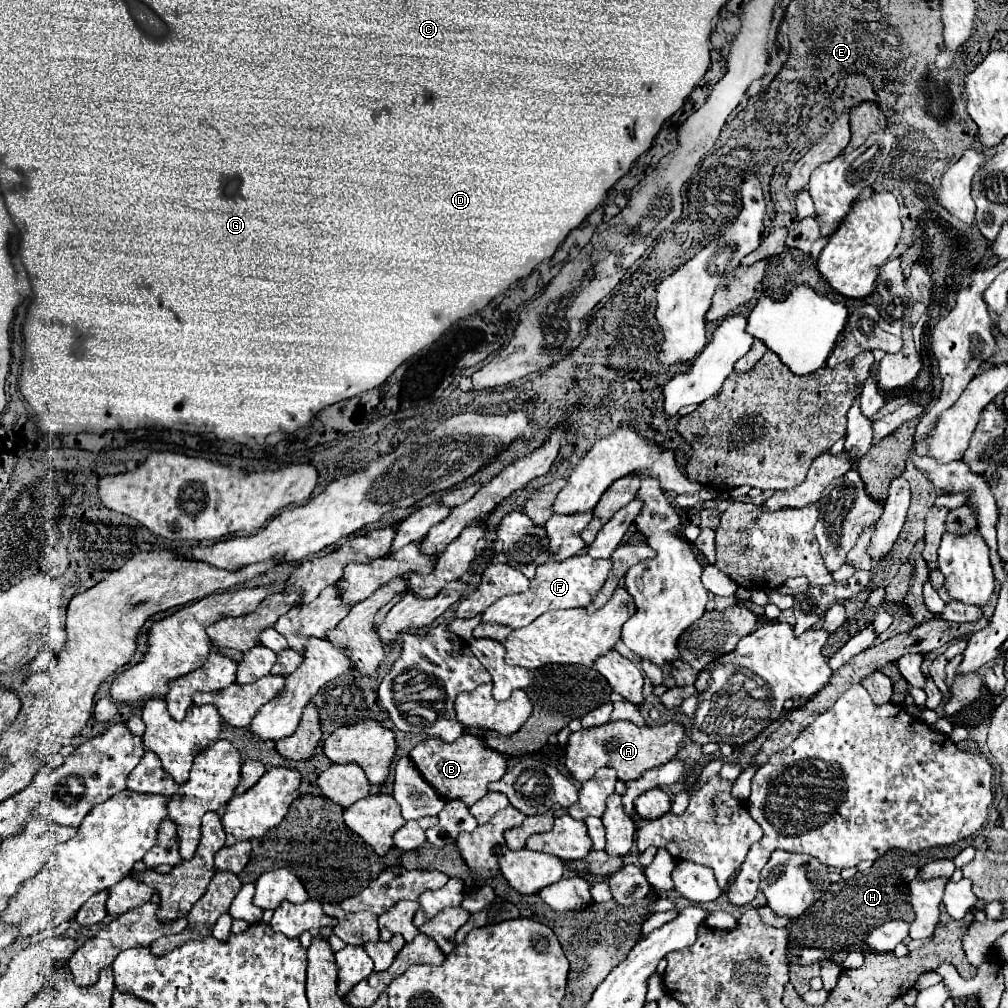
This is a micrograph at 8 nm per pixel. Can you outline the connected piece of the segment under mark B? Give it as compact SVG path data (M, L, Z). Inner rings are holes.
M461 735L453 743L439 741L439 737L431 737L425 743L415 745L411 751L411 761L423 775L423 779L435 787L447 801L463 801L467 807L477 803L481 797L487 795L487 785L499 781L505 775L507 761L501 753L487 749L481 737L475 735Z

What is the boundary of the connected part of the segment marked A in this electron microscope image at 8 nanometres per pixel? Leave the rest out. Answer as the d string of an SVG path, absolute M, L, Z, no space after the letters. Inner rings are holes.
M609 721L607 725L579 729L577 733L569 735L565 747L565 767L579 783L591 779L599 767L611 767L617 771L619 781L631 781L645 771L671 761L683 737L685 729L675 721L659 727L637 727L631 721Z

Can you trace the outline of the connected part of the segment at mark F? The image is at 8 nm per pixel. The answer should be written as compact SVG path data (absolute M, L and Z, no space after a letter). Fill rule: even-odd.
M579 555L571 557L563 563L553 563L547 561L539 565L535 579L531 581L529 591L517 593L517 595L505 595L499 601L495 601L491 607L487 607L481 613L483 623L495 623L495 625L507 625L511 629L521 629L533 623L539 615L555 609L575 609L575 607L587 607L603 583L607 581L611 571L611 561L609 559L599 559L591 561L589 555Z

